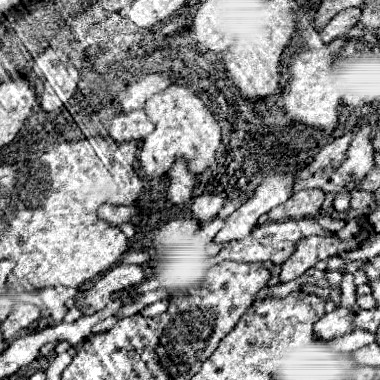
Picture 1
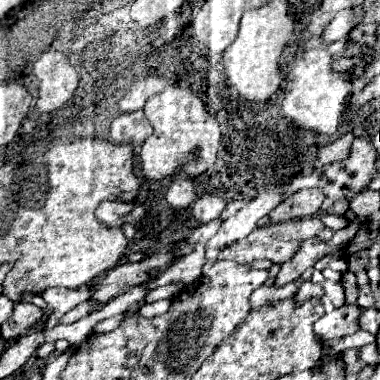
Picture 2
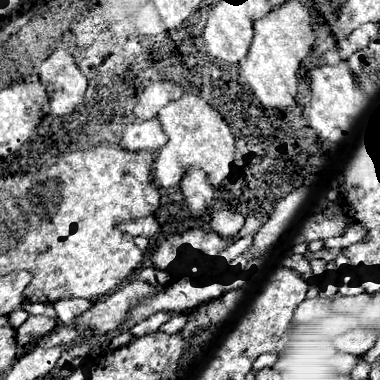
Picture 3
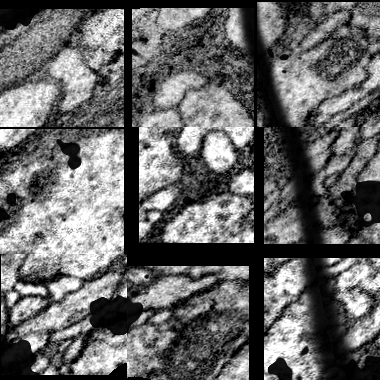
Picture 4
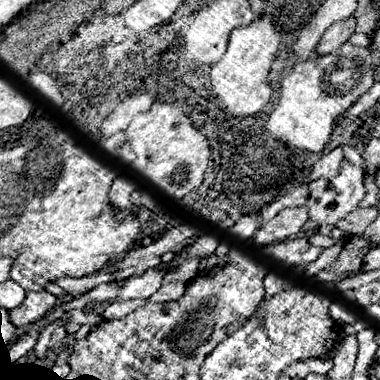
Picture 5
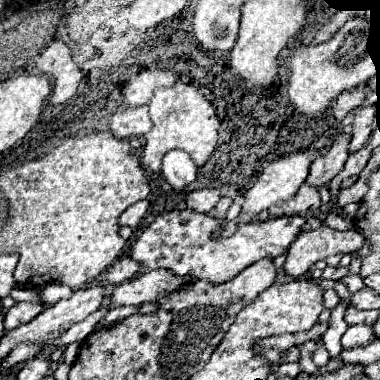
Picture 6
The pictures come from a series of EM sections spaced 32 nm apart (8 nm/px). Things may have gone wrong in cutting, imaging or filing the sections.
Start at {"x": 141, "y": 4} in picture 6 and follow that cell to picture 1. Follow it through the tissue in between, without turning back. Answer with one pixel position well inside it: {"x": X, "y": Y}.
{"x": 160, "y": 1}

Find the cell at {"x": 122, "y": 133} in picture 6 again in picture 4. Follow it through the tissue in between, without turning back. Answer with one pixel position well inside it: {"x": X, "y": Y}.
{"x": 165, "y": 124}

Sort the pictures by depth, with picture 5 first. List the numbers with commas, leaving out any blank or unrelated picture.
5, 2, 1, 3, 4, 6

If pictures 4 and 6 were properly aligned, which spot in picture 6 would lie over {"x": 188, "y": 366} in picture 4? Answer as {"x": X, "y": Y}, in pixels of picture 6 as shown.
{"x": 177, "y": 358}

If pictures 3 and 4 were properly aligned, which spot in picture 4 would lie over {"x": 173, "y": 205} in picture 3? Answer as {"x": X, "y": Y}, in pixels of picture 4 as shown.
{"x": 194, "y": 174}

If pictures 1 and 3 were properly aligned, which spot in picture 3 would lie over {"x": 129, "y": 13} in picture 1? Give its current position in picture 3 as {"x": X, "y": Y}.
{"x": 136, "y": 19}

